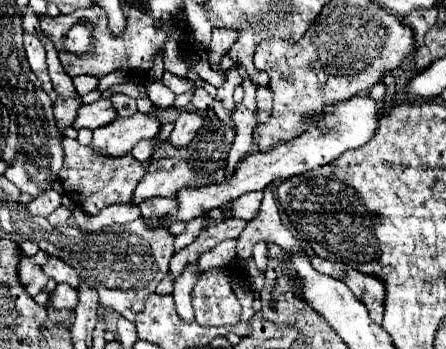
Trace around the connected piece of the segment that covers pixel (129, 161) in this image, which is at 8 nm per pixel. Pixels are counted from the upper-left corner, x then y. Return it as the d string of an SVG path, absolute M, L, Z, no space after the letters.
M62 138L62 148L64 148L64 166L58 178L68 198L88 216L96 216L106 206L130 202L134 188L138 186L140 178L146 172L144 164L138 162L132 154L118 156L118 158L102 156L94 152L90 146L82 146L76 138Z

